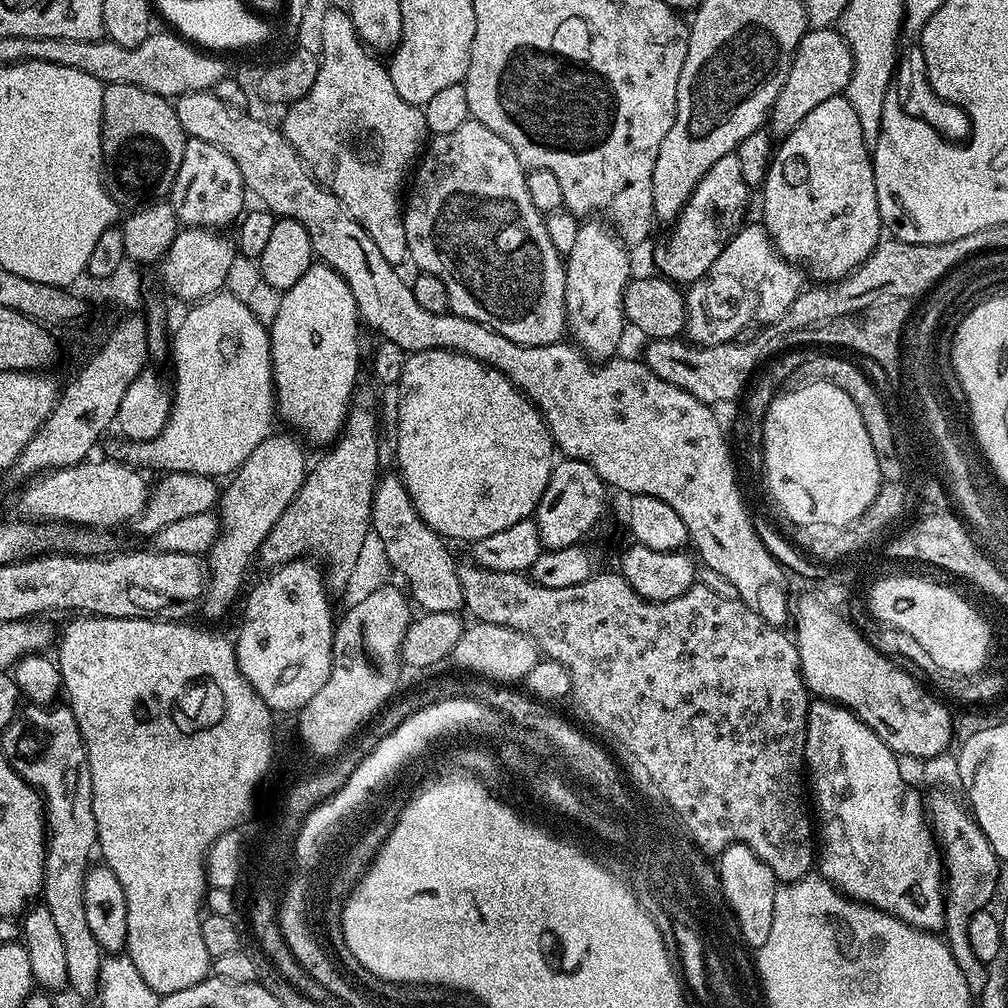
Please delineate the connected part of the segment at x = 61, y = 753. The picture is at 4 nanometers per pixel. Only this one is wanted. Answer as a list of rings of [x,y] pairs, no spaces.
[[[56,706],[56,716],[52,720],[52,736],[56,740],[48,740],[52,744],[52,752],[44,752],[44,760],[36,764],[36,768],[24,768],[28,776],[32,776],[29,783],[41,795],[45,807],[46,834],[48,837],[48,858],[44,861],[44,886],[42,889],[42,902],[50,910],[58,929],[58,935],[62,938],[62,947],[66,953],[66,974],[68,975],[67,987],[73,988],[80,996],[97,995],[100,983],[100,966],[102,963],[102,949],[94,938],[94,933],[86,922],[86,906],[84,905],[84,879],[90,867],[92,852],[97,851],[97,823],[94,820],[93,810],[93,788],[90,778],[89,760],[85,752],[84,739],[81,738],[81,731],[72,728],[77,722],[72,709],[67,706]]]

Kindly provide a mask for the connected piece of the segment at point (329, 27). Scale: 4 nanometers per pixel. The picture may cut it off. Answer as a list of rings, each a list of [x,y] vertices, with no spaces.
[[[330,9],[324,17],[321,50],[318,60],[320,69],[314,78],[314,86],[301,100],[291,105],[289,112],[292,113],[282,123],[284,137],[296,147],[296,153],[308,165],[312,177],[334,194],[334,198],[341,200],[344,209],[360,223],[362,230],[374,238],[374,246],[378,246],[382,258],[393,266],[400,266],[403,260],[409,259],[402,193],[410,169],[430,136],[424,109],[421,105],[406,102],[406,98],[398,94],[387,67],[375,60],[377,57],[360,39],[345,9]]]

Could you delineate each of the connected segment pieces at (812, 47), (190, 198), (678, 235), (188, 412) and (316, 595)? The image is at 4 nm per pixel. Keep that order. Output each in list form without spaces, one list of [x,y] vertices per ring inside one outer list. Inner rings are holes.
[[[835,27],[813,28],[805,32],[802,42],[796,47],[790,74],[786,74],[786,82],[770,113],[771,135],[776,138],[790,135],[798,122],[802,122],[802,118],[814,110],[814,106],[841,95],[847,89],[851,73],[850,46]]]
[[[185,139],[182,166],[178,166],[176,181],[172,183],[170,203],[181,225],[190,228],[224,230],[235,225],[245,211],[246,189],[234,158],[210,142]]]
[[[736,155],[723,156],[706,170],[698,186],[690,194],[686,206],[681,210],[671,225],[672,233],[668,236],[668,245],[656,252],[656,264],[667,279],[680,286],[693,284],[710,266],[714,258],[722,254],[729,240],[736,235],[745,223],[744,211],[748,208],[750,189],[746,178],[742,178],[742,165]]]
[[[221,290],[189,308],[192,309],[181,318],[177,328],[175,325],[170,336],[170,361],[176,371],[176,392],[174,388],[168,421],[153,440],[129,440],[123,434],[116,434],[113,440],[105,439],[103,455],[137,470],[153,468],[156,474],[189,472],[211,478],[228,478],[242,466],[242,462],[246,462],[246,458],[250,458],[254,446],[273,431],[276,394],[272,387],[269,329],[251,313],[240,296],[231,296],[228,290]]]
[[[297,558],[289,564],[273,567],[269,576],[264,576],[252,588],[248,601],[244,604],[245,624],[234,636],[238,670],[250,682],[250,686],[266,702],[273,713],[299,713],[301,708],[322,690],[332,672],[332,641],[334,639],[334,616],[328,605],[329,593],[321,569],[315,563],[307,564],[307,559]]]

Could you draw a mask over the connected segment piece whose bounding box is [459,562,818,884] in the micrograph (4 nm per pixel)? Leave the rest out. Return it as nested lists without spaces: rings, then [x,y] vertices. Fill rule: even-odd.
[[[468,562],[465,568],[463,565],[459,569],[459,574],[462,581],[464,608],[472,611],[476,615],[473,617],[479,623],[510,626],[526,634],[547,659],[562,662],[562,666],[568,668],[572,679],[571,699],[576,699],[576,704],[584,711],[585,718],[594,727],[601,728],[610,739],[617,740],[632,755],[631,759],[636,764],[644,761],[645,767],[652,772],[652,776],[663,784],[664,800],[675,804],[680,812],[683,812],[681,818],[683,831],[700,852],[719,854],[731,844],[745,844],[754,854],[758,854],[758,858],[762,858],[762,862],[766,862],[766,866],[770,866],[777,881],[786,884],[802,880],[813,871],[818,848],[814,843],[814,816],[806,799],[806,761],[804,759],[810,693],[804,685],[804,675],[800,672],[800,659],[795,639],[789,633],[787,636],[786,633],[779,632],[781,629],[777,625],[766,622],[755,608],[746,606],[743,600],[733,598],[731,595],[719,596],[714,589],[707,588],[703,582],[693,584],[690,590],[686,590],[686,594],[678,598],[670,598],[670,602],[654,602],[643,600],[632,589],[630,582],[626,582],[626,578],[616,570],[597,571],[586,582],[578,586],[566,586],[562,590],[550,590],[546,586],[538,586],[532,581],[531,575],[522,572],[486,570],[475,562]],[[708,602],[710,602],[710,610],[708,610],[710,616],[704,614],[702,618],[686,618],[686,616],[692,616],[692,612],[706,608]]]

